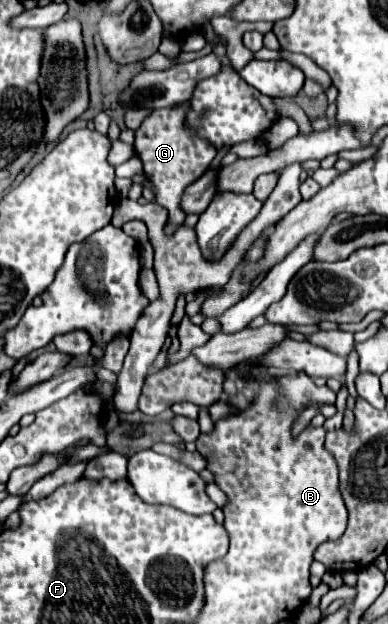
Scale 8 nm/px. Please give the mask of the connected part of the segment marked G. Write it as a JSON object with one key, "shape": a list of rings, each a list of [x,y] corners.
{"shape":[[[187,102],[179,104],[177,108],[153,110],[135,130],[135,154],[143,160],[145,176],[157,188],[157,202],[169,212],[169,224],[165,226],[165,234],[173,234],[175,228],[179,228],[181,222],[185,220],[185,214],[179,208],[181,194],[191,182],[195,182],[209,168],[211,160],[217,154],[217,150],[207,140],[197,138],[191,130],[183,126],[185,112]]]}

